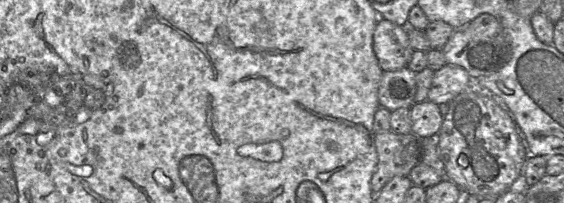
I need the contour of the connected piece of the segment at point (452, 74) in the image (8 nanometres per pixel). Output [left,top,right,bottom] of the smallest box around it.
[427,64,472,104]

